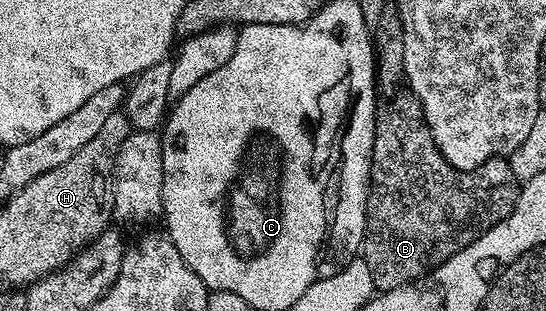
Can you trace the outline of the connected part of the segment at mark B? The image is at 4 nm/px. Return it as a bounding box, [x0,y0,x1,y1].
[360,93,520,293]

